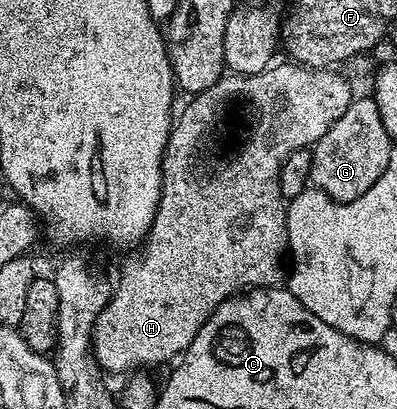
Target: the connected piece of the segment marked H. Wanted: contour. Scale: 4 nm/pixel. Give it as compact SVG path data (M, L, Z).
M284 60L284 63L273 64L268 69L258 72L257 74L234 74L229 73L227 76L218 80L218 84L214 84L214 88L206 88L206 92L195 95L191 99L192 102L184 111L179 111L178 117L173 121L172 131L168 137L168 143L164 149L164 159L162 160L162 188L160 189L160 203L156 209L156 215L152 221L152 227L148 229L148 236L142 243L142 249L139 251L140 263L137 264L134 259L128 258L124 262L124 267L120 270L120 279L117 277L114 282L114 289L112 292L112 298L108 303L104 305L104 309L101 310L99 316L96 317L96 323L92 329L92 351L96 353L96 359L100 365L100 369L112 374L124 374L129 372L139 371L141 368L148 368L144 366L152 366L155 362L168 362L179 359L180 355L187 350L188 345L194 340L194 336L198 336L198 332L202 328L202 324L206 324L206 320L210 320L210 316L216 311L220 305L227 298L233 297L245 290L255 290L262 286L280 286L286 278L286 255L289 253L288 248L288 225L286 224L286 216L288 215L286 209L286 200L282 196L282 192L278 188L278 176L282 172L282 164L286 164L286 156L290 156L290 152L298 152L299 150L306 150L316 145L318 140L322 140L322 136L326 136L326 132L330 132L330 128L334 124L334 120L338 120L338 116L342 116L342 112L346 112L346 108L354 100L354 93L352 94L352 86L343 78L340 74L335 74L337 71L332 68L313 69L311 66L301 66L291 60Z

